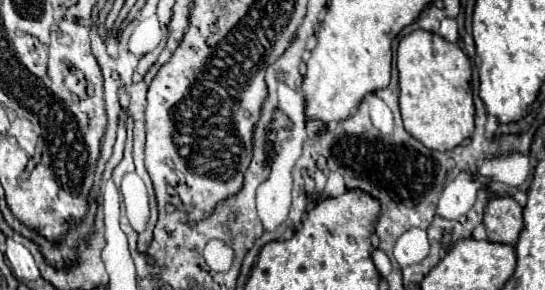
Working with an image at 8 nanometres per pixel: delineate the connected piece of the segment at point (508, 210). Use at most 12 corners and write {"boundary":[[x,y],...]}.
{"boundary":[[494,196],[484,208],[490,242],[516,244],[522,206]]}

